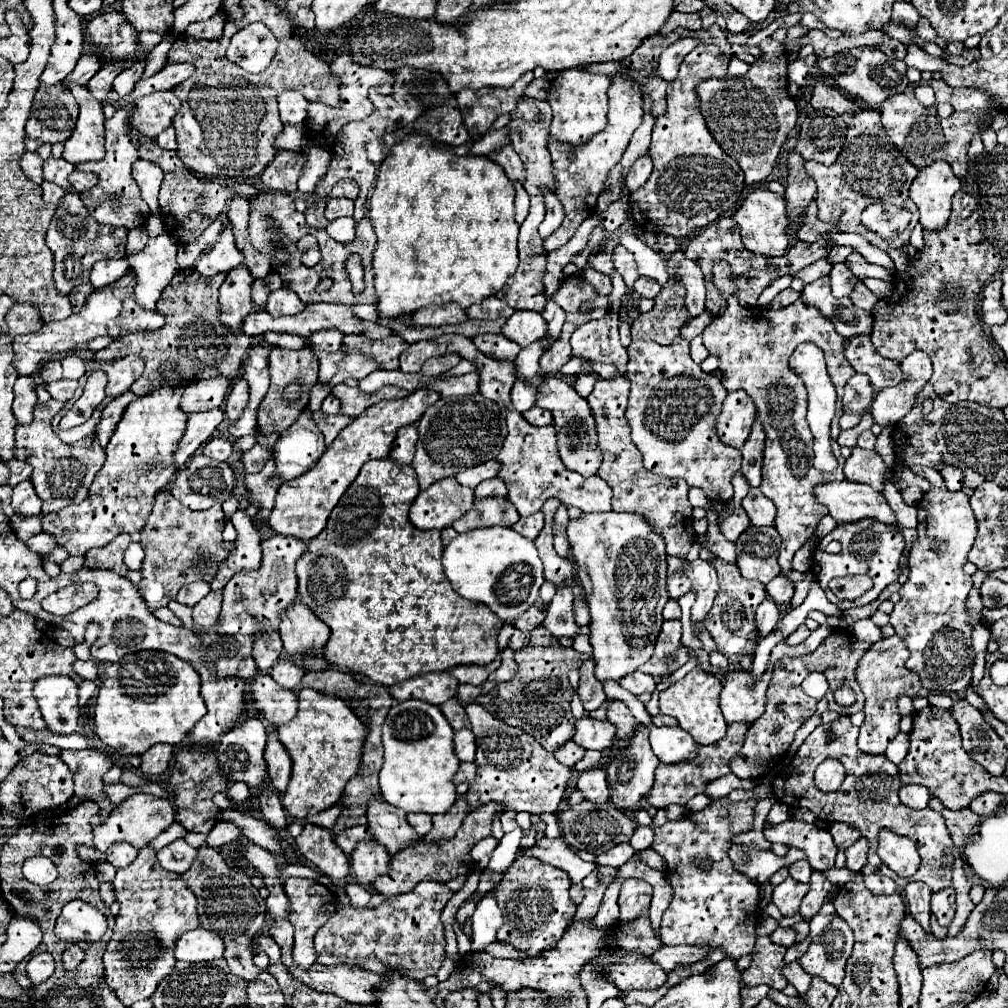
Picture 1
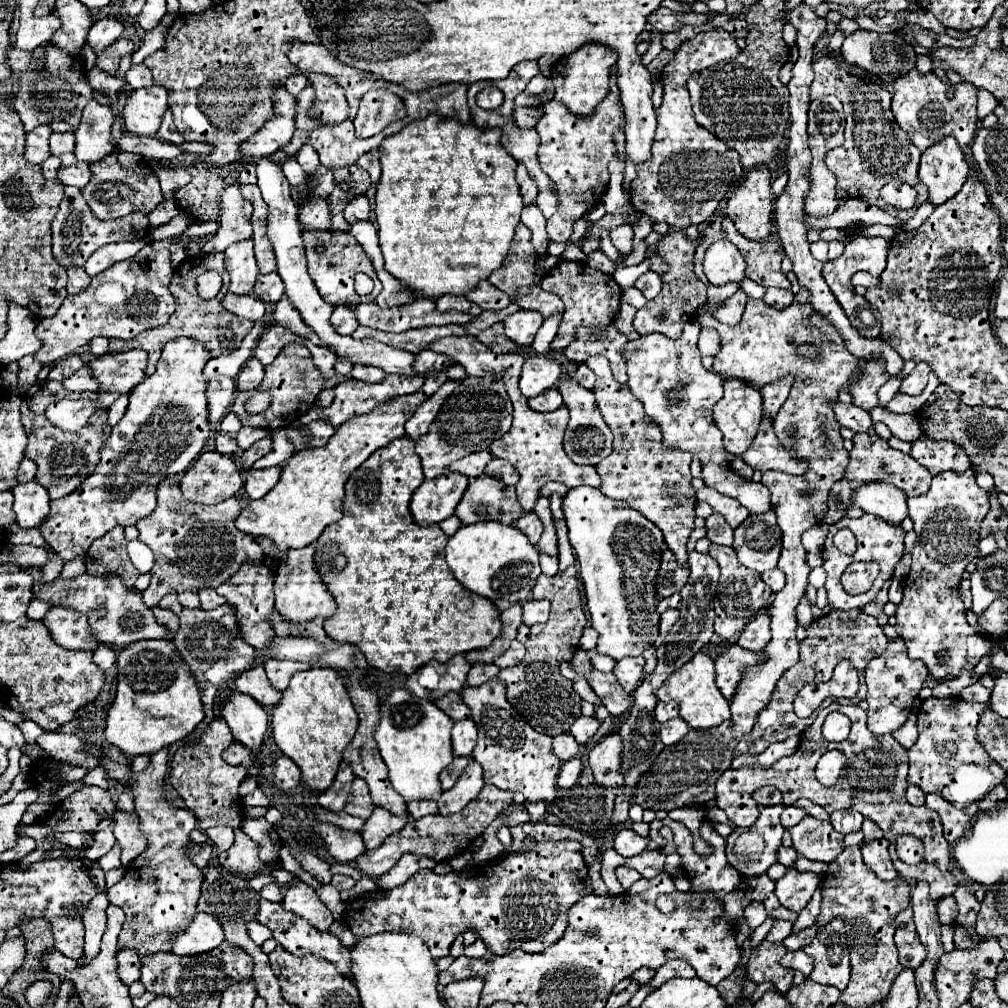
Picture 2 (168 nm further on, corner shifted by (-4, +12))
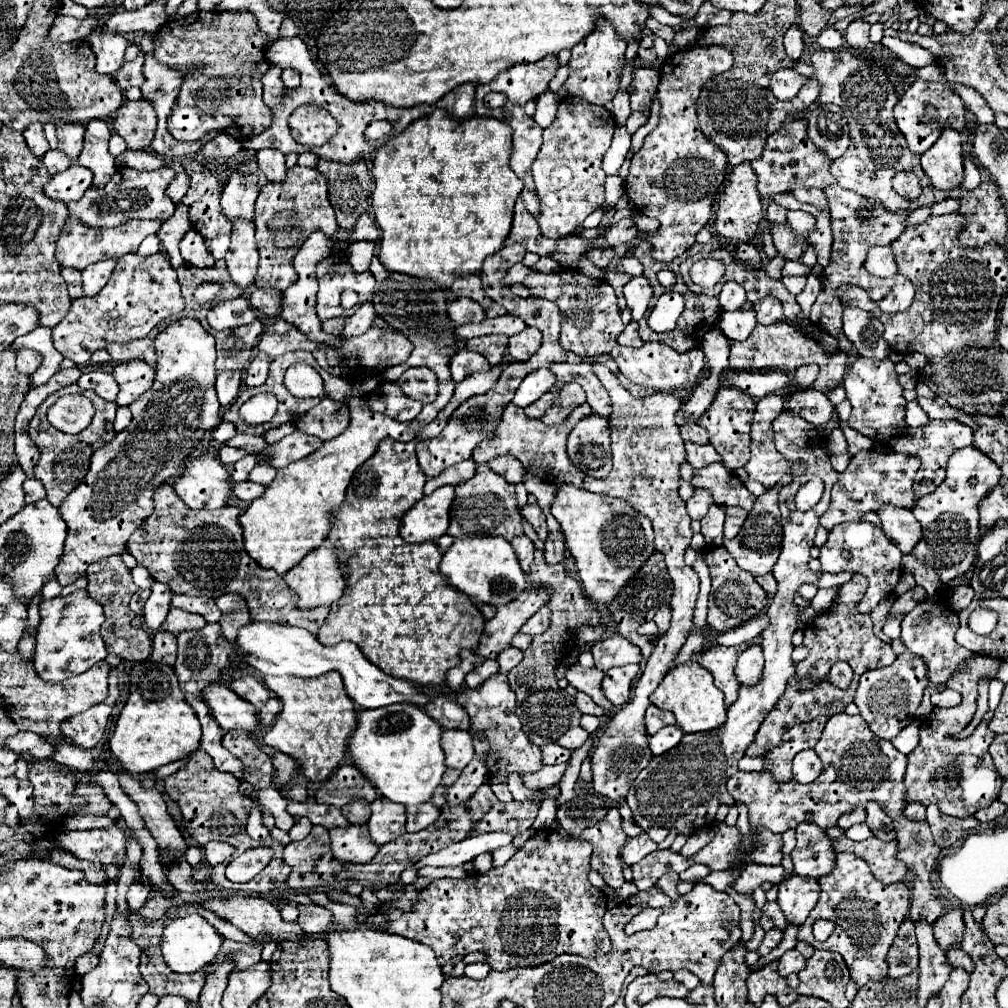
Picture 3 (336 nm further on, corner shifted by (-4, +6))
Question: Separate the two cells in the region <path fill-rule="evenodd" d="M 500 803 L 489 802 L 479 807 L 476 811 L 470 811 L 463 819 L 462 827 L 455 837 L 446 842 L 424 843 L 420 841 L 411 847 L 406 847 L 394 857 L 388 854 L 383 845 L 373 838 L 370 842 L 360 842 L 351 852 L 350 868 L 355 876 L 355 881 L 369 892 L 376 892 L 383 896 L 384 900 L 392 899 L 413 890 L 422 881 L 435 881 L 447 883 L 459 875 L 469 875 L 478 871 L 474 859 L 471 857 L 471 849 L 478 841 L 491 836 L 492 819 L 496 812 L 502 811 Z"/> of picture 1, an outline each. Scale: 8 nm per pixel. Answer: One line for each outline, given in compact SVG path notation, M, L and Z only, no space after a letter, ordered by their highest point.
M489 802L479 807L476 811L470 811L463 819L462 827L455 837L446 842L424 843L420 841L411 847L406 847L390 859L390 867L386 875L374 881L374 892L383 896L384 900L392 899L413 890L422 881L435 881L447 883L459 875L469 875L478 871L474 859L471 857L471 849L478 841L491 836L492 819L496 812L502 811L500 803Z
M373 838L370 842L360 842L351 852L350 868L355 881L360 886L374 890L374 881L387 874L391 856L383 845Z

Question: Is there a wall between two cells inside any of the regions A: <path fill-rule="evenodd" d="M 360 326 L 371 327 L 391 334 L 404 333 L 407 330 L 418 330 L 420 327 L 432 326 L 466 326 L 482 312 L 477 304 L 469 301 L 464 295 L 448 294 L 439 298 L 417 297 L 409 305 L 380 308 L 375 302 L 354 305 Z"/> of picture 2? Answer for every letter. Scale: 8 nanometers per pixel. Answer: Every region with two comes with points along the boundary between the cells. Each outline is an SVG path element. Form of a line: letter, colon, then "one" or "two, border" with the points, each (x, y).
A: two, border (436, 298), (435, 306), (439, 310), (456, 309), (468, 312), (474, 317)

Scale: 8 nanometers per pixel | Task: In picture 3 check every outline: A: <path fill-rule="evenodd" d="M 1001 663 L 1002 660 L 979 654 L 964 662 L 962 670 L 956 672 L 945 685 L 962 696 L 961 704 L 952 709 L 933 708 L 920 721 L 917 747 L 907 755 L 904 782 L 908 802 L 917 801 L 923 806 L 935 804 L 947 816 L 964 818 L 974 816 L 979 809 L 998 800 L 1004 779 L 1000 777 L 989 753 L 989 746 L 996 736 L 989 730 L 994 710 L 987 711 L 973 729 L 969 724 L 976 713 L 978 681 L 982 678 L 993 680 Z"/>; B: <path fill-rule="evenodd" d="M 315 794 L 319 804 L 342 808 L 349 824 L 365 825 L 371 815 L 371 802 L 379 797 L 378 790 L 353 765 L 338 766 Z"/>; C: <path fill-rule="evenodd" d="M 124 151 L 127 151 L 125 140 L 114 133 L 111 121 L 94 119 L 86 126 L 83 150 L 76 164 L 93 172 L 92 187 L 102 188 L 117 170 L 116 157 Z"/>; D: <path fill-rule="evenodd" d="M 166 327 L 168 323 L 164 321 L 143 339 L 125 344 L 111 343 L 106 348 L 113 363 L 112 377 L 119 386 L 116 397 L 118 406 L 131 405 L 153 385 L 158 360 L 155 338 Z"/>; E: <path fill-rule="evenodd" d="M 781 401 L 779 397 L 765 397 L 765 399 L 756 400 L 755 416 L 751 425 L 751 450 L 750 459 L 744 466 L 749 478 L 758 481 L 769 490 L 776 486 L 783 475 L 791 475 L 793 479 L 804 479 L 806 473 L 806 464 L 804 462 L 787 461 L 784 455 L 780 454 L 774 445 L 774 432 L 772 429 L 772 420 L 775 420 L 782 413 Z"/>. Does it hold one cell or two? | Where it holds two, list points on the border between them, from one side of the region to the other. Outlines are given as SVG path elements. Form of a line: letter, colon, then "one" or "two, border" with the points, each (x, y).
A: one
B: two, border (370, 802), (359, 797), (352, 798), (342, 808)
C: two, border (113, 131), (110, 134), (107, 147), (115, 158)
D: two, border (113, 363), (138, 358), (144, 360), (155, 370)
E: one

